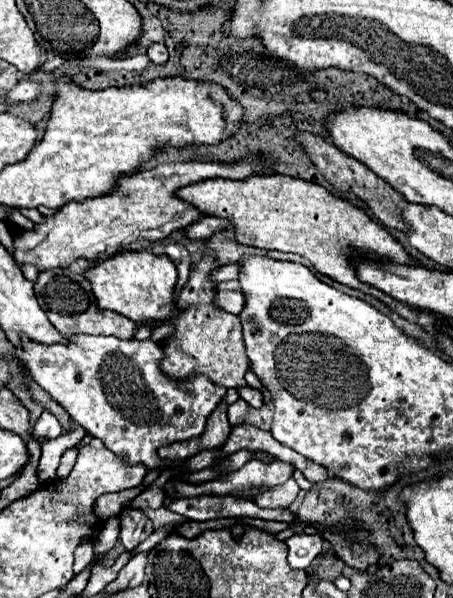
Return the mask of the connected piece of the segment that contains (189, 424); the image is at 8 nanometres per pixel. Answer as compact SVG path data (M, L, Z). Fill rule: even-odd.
M73 336L71 344L37 344L33 340L23 340L21 360L27 366L31 378L47 390L55 402L59 402L71 420L85 428L85 432L93 438L101 438L105 448L109 448L115 456L123 458L127 464L143 464L147 470L177 470L175 476L183 478L187 474L187 462L167 462L157 456L161 446L169 446L173 442L191 440L201 436L207 424L207 418L225 398L225 388L211 384L207 376L193 376L189 380L173 380L161 372L159 364L165 358L161 344L153 340L119 340L115 336Z

